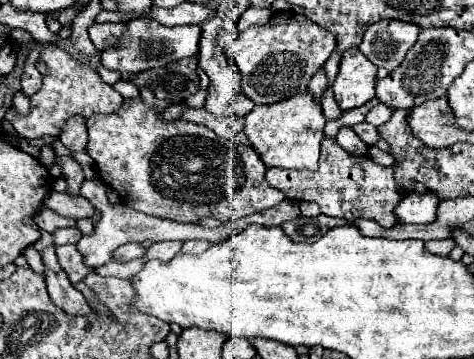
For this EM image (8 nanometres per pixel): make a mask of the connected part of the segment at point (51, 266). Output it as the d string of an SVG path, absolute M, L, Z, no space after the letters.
M45 247L41 251L41 259L45 265L45 281L47 281L47 291L65 313L69 315L91 315L91 307L87 305L85 297L71 285L67 273L57 261L55 247Z

